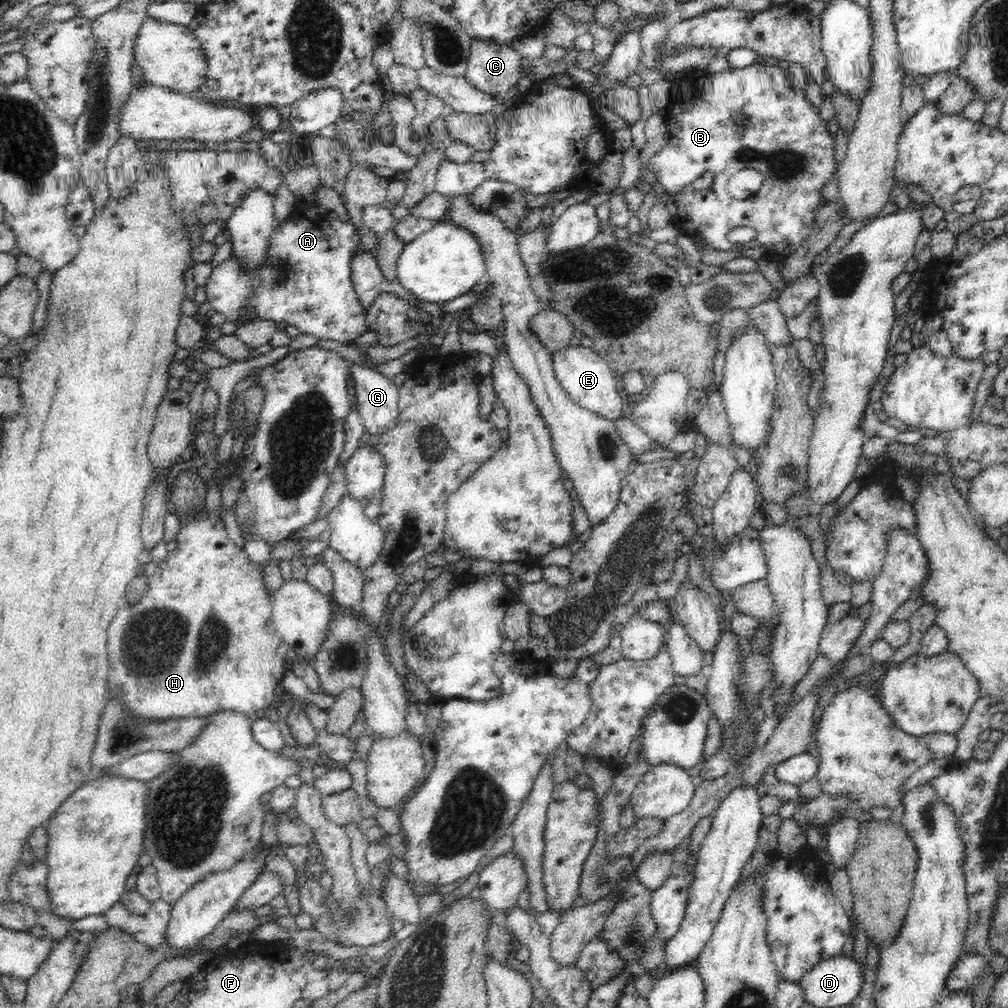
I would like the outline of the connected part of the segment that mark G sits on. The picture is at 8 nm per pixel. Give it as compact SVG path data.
M352 363L349 374L354 380L358 413L371 435L382 435L398 420L399 396L393 379L372 367Z

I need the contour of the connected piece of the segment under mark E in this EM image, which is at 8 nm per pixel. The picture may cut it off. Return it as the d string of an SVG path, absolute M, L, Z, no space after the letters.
M571 344L553 352L552 361L554 374L560 381L568 398L576 402L582 409L598 414L608 420L618 420L622 417L623 400L620 396L618 381L614 370L596 351L582 345Z

